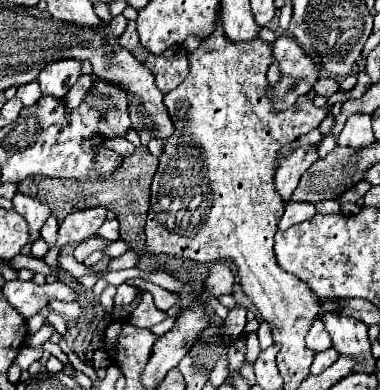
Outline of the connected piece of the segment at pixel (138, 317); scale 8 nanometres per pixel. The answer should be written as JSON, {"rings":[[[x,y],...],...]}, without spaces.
{"rings":[[[141,291],[140,295],[141,301],[137,308],[131,313],[128,320],[135,327],[150,329],[152,326],[165,320],[167,314],[155,307],[153,297],[150,293]]]}

